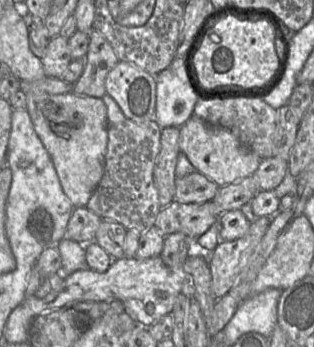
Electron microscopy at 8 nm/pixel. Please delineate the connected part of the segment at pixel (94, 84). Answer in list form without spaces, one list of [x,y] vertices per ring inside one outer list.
[[[96,29],[89,34],[89,46],[84,58],[84,70],[72,85],[78,95],[102,98],[106,94],[105,79],[119,59],[109,41]]]

